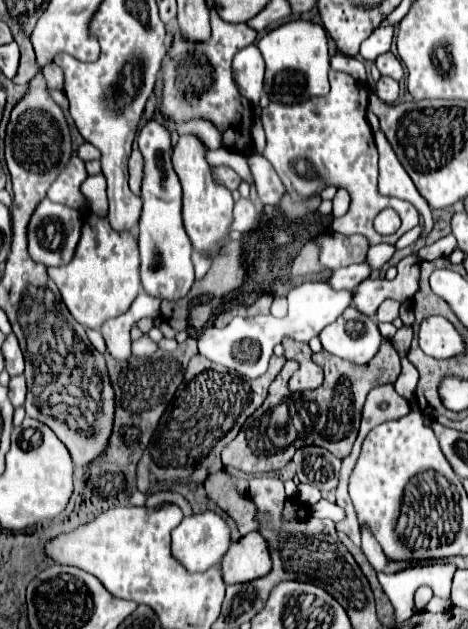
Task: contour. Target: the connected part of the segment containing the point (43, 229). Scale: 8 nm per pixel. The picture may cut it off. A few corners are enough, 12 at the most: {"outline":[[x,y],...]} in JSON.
{"outline":[[44,198],[28,222],[28,254],[44,266],[74,256],[82,216]]}

